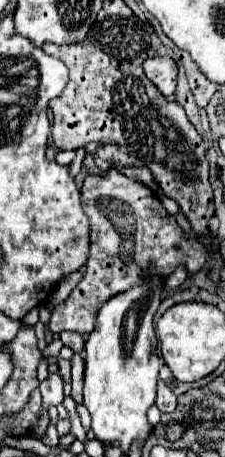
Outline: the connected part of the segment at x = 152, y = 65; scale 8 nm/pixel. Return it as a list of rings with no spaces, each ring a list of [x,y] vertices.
[[[152,56],[144,62],[144,72],[148,80],[156,84],[156,88],[166,96],[174,96],[176,80],[178,80],[178,66],[170,56]]]

